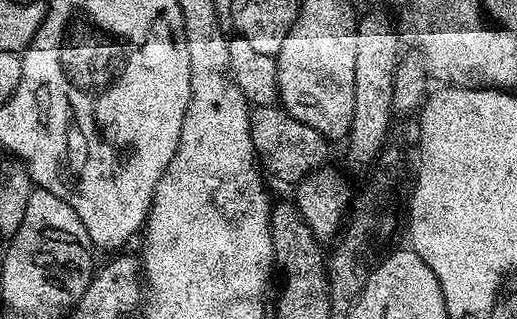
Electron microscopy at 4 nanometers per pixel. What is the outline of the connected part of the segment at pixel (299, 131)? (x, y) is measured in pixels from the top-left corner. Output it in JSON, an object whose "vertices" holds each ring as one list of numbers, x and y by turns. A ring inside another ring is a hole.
{"vertices":[[276,104,258,105,249,115,249,134,253,140,253,152,260,168,266,174,278,177,281,181,300,183,326,164,329,157,330,142,315,127,299,123,283,108],[269,172,269,173,268,173]]}

